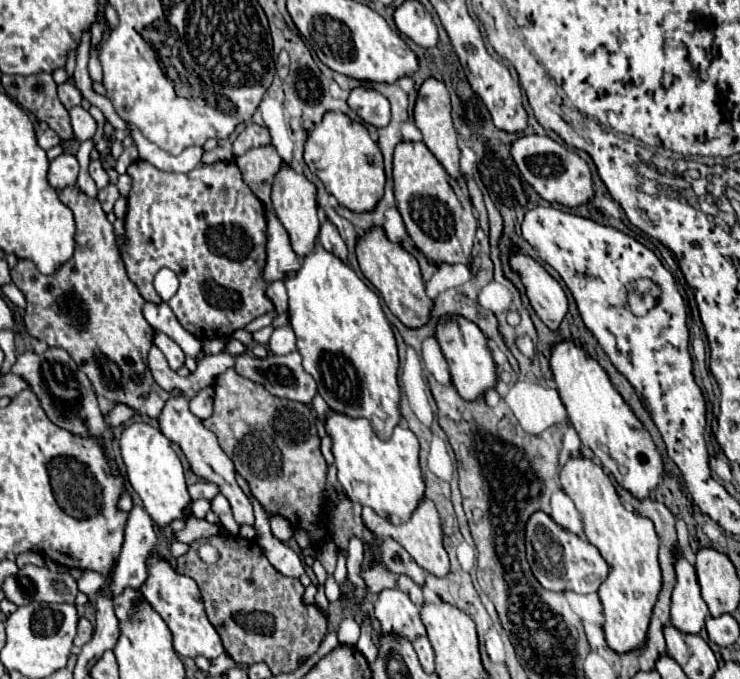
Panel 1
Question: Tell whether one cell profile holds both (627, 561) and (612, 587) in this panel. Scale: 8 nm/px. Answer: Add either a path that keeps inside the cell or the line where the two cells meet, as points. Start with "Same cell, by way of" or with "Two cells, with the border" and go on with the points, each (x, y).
Same cell, by way of (624, 575)

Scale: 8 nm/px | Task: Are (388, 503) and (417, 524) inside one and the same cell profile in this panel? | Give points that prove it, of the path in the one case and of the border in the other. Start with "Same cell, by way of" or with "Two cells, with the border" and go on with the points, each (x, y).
Two cells, with the border (363, 506), (374, 509), (378, 515), (388, 518), (394, 525), (401, 525), (408, 521), (414, 509), (418, 507), (419, 502), (425, 496)

